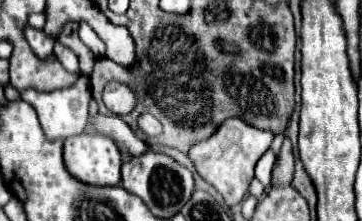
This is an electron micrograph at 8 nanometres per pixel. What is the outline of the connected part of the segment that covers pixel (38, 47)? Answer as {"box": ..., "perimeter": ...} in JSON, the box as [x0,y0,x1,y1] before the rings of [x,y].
{"box":[23,25,55,57],"perimeter":[[[31,25],[23,27],[23,37],[27,39],[27,43],[31,45],[31,49],[39,55],[39,57],[47,57],[53,53],[53,45],[55,39],[51,35],[47,35],[43,29],[35,29]]]}

